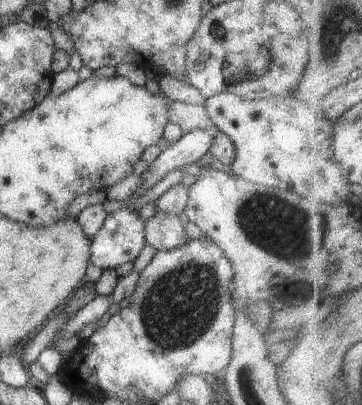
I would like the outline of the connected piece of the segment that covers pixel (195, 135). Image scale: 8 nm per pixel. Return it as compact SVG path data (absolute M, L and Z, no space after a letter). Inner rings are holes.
M215 126L194 129L183 133L176 142L166 144L162 152L151 163L147 163L146 171L139 176L141 183L128 197L142 196L171 170L195 163L208 150L217 132Z

